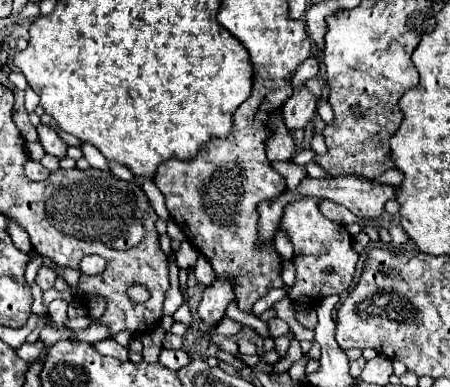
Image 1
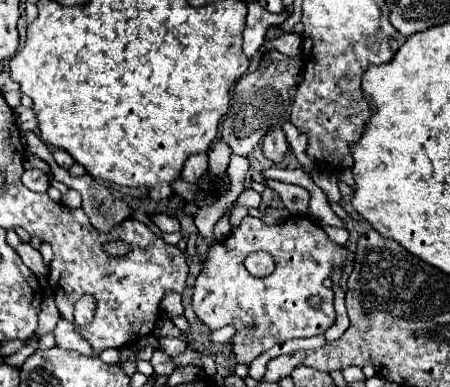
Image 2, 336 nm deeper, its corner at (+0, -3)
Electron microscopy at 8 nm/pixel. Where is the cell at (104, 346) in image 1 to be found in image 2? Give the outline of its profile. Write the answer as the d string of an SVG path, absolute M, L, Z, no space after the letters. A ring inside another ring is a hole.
M59 319L57 327L53 329L53 335L55 335L55 343L63 349L75 349L77 353L83 353L83 355L91 355L91 345L81 337L77 335L75 331L75 325L65 321L65 319Z

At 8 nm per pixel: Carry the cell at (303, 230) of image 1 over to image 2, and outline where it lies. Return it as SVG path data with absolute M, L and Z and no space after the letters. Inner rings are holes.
M247 215L235 231L209 249L207 263L195 283L193 309L211 331L225 325L237 329L229 347L237 363L247 365L275 343L323 335L335 323L333 291L323 287L323 279L331 275L333 265L343 267L345 255L347 251L333 243L325 231L307 217L291 217L285 223L267 225L259 217ZM253 251L273 255L275 271L271 275L253 277L245 271L243 259ZM313 295L321 297L321 307L315 311L313 305L309 305L309 297Z

